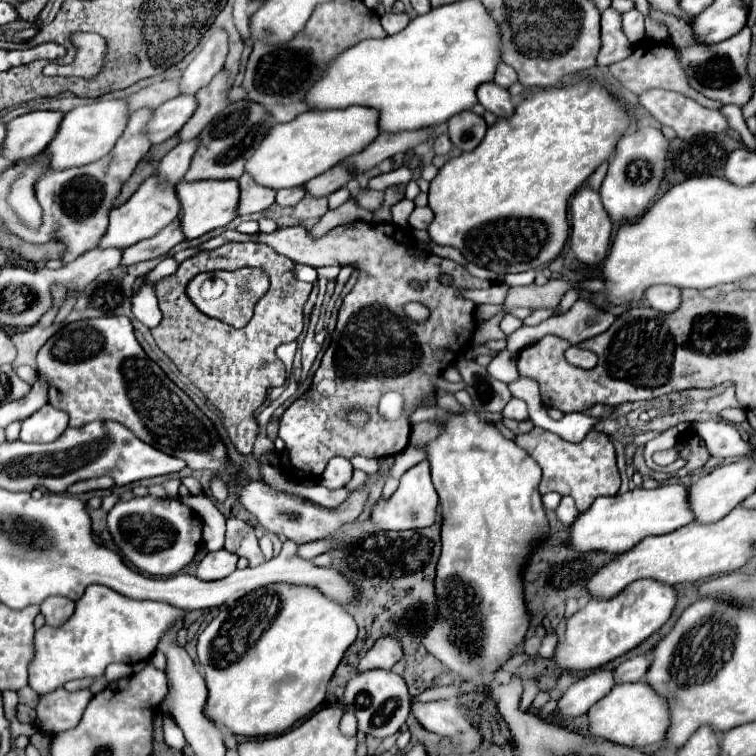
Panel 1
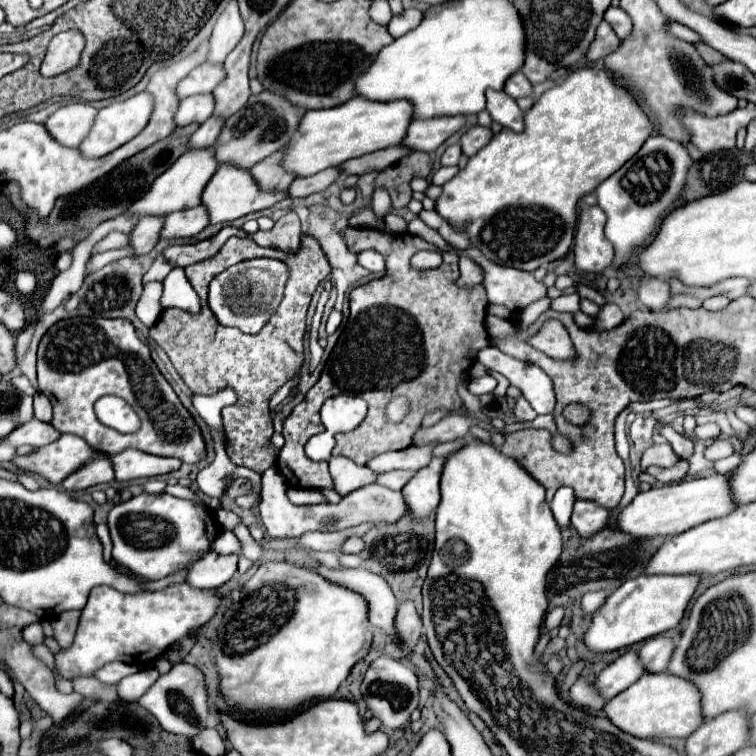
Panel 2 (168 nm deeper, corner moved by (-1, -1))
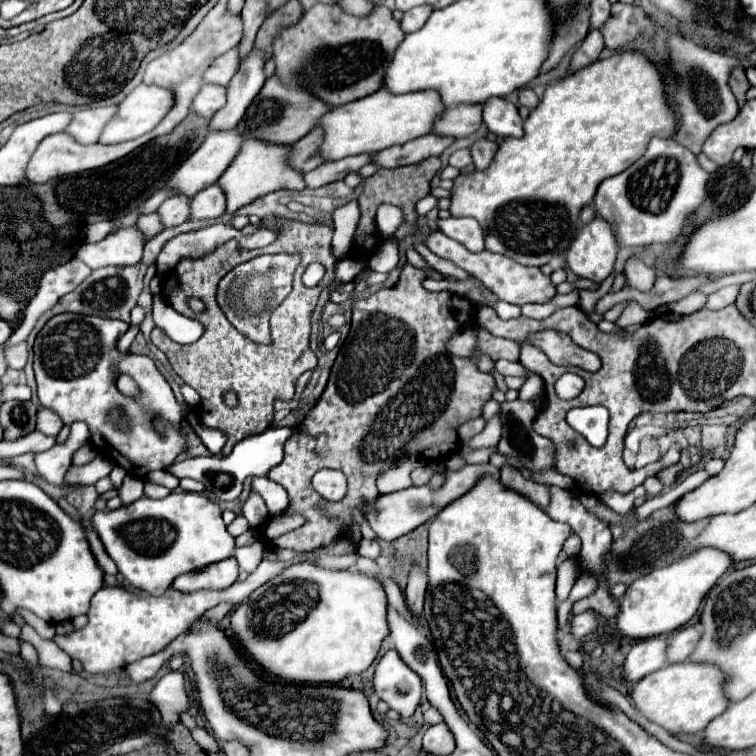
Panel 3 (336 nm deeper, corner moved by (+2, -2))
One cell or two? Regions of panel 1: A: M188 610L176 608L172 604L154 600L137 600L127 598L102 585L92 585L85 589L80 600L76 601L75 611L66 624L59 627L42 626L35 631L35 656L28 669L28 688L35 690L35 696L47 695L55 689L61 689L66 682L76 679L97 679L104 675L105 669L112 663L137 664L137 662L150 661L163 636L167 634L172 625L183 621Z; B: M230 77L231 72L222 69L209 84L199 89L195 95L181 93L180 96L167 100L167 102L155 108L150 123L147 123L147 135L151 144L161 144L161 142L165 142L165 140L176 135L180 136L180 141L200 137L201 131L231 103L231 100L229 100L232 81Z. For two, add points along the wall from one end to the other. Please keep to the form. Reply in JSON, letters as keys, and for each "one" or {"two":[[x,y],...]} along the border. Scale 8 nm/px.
{"A":"one","B":{"two":[[194,95],[198,105],[194,113],[178,130],[178,134]]}}

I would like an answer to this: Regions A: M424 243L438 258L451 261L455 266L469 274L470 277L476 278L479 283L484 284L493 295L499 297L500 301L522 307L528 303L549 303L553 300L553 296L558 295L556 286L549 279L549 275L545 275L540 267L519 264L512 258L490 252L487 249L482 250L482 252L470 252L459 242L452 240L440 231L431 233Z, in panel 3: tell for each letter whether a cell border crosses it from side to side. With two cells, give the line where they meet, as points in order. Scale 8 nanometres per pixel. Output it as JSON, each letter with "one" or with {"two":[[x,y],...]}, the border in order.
{"A":"one"}

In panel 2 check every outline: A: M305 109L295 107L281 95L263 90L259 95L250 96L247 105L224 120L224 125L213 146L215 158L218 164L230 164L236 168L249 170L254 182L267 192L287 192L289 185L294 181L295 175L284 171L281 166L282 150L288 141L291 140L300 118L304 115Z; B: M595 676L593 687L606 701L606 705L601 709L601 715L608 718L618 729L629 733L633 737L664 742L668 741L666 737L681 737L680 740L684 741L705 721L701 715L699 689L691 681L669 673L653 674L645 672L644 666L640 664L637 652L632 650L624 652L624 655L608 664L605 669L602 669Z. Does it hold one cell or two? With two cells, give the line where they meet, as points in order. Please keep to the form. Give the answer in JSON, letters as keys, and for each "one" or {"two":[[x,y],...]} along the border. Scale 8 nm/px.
{"A":{"two":[[281,151],[279,149],[272,152],[256,162],[249,170]]},"B":{"two":[[645,672],[625,688],[606,702]]}}

